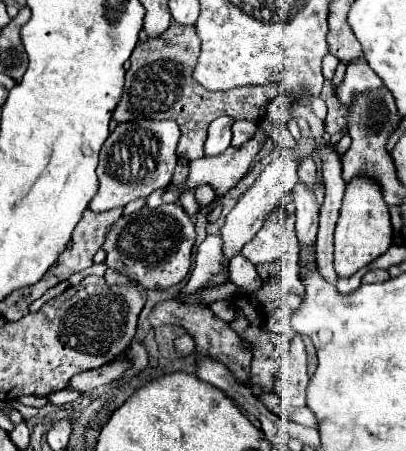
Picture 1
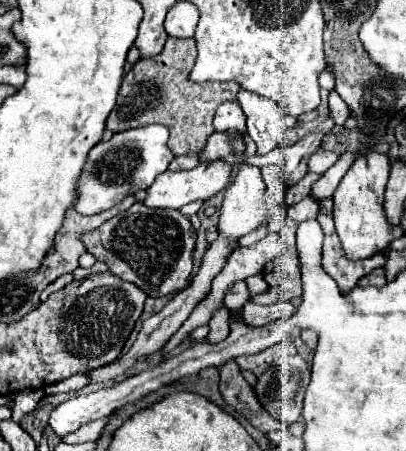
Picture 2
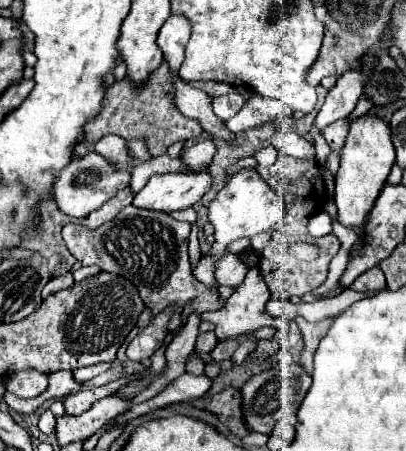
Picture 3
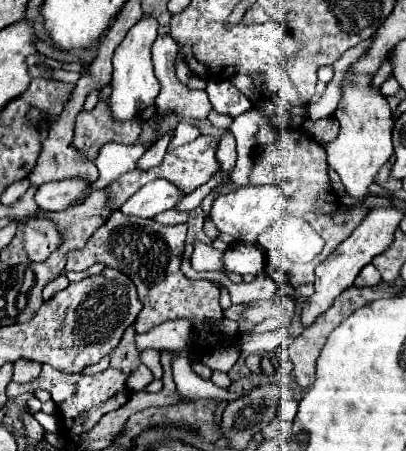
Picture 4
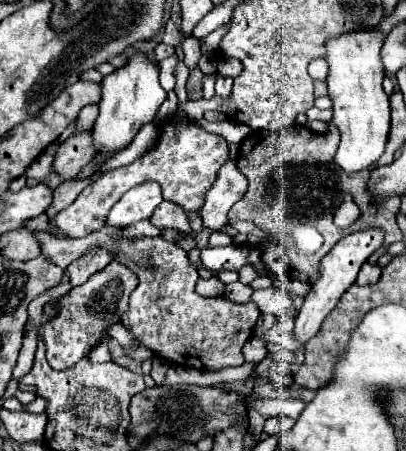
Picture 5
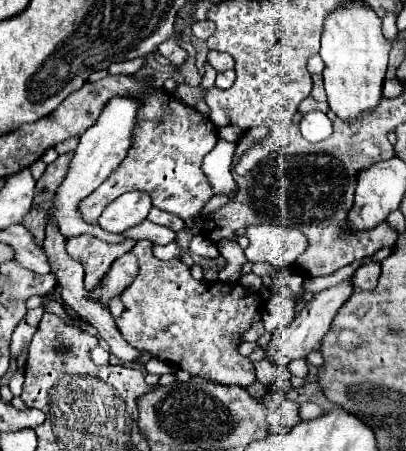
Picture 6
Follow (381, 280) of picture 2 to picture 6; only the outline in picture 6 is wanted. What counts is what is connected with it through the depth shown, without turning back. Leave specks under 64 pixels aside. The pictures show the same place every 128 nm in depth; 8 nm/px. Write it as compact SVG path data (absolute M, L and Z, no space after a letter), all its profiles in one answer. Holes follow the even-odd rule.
M366 262L354 270L352 282L360 290L372 290L372 288L376 288L378 276L380 276L380 264L378 262Z

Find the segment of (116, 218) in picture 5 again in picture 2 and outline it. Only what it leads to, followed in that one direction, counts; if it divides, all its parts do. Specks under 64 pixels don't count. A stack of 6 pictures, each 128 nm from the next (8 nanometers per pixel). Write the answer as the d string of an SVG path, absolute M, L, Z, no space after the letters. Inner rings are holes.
M220 160L200 162L192 170L180 170L180 172L166 170L146 190L144 204L148 208L176 208L178 210L184 204L190 204L194 200L208 200L208 198L212 198L214 194L218 194L228 184L228 178L230 178L230 166L226 162L220 162Z

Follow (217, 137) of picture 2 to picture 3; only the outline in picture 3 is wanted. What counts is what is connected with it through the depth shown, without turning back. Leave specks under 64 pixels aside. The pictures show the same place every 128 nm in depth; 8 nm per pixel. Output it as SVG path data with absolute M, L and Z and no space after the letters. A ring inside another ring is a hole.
M200 140L194 146L184 148L180 152L180 160L188 172L204 172L212 162L214 152L216 152L216 146L212 140Z

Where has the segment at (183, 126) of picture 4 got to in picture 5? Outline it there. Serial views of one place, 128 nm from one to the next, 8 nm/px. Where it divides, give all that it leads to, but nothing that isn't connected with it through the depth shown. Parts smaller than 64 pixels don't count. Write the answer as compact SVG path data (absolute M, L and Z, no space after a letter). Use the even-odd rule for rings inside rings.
M204 118L194 120L196 124L200 124L200 128L204 128L206 132L214 132L220 134L228 144L240 144L252 130L244 124L236 124L232 120L222 120L222 122L208 122Z

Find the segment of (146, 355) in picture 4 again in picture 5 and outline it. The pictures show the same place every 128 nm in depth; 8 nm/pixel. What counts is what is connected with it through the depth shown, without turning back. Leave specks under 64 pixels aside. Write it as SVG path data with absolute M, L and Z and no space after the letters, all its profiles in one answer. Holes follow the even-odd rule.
M158 356L152 360L152 372L150 372L150 376L154 378L156 384L164 384L164 376L166 376L168 366L170 366L170 364L168 364L166 360L160 360Z

